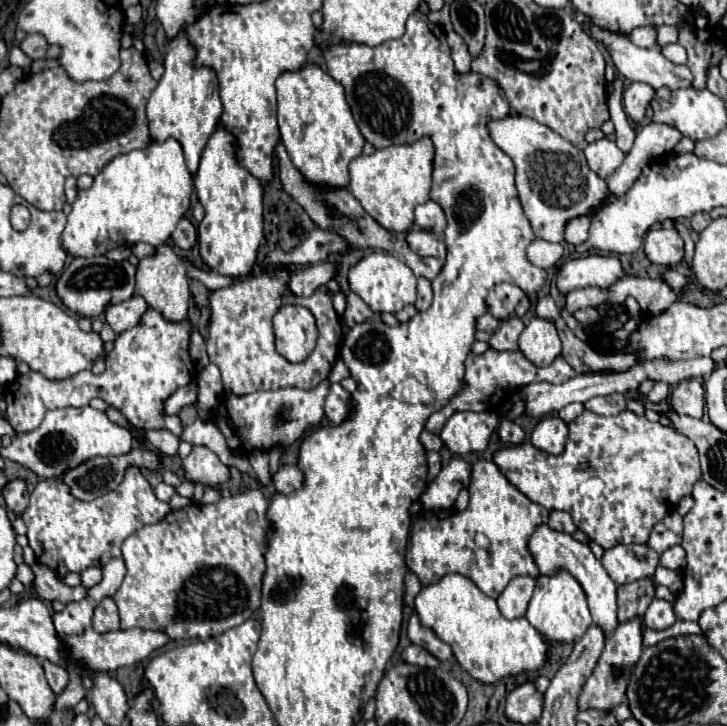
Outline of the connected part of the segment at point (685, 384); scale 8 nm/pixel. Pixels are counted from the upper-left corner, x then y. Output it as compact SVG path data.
M683 380L677 386L673 386L669 404L677 414L691 416L691 418L703 418L705 398L703 398L703 386L697 380Z

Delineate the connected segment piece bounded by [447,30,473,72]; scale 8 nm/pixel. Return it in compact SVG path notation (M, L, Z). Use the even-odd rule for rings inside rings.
M451 30L449 34L447 34L447 42L449 42L449 46L451 46L451 58L453 58L453 62L455 62L455 70L457 72L469 72L469 66L471 66L471 54L467 52L467 44L465 44L465 40L455 32L455 30Z

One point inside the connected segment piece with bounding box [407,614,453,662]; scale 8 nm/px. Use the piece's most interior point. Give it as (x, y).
(418, 634)

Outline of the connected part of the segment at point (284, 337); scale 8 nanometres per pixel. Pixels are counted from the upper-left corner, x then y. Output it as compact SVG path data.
M283 306L275 318L277 352L291 362L302 362L315 348L317 328L313 314L303 306Z

